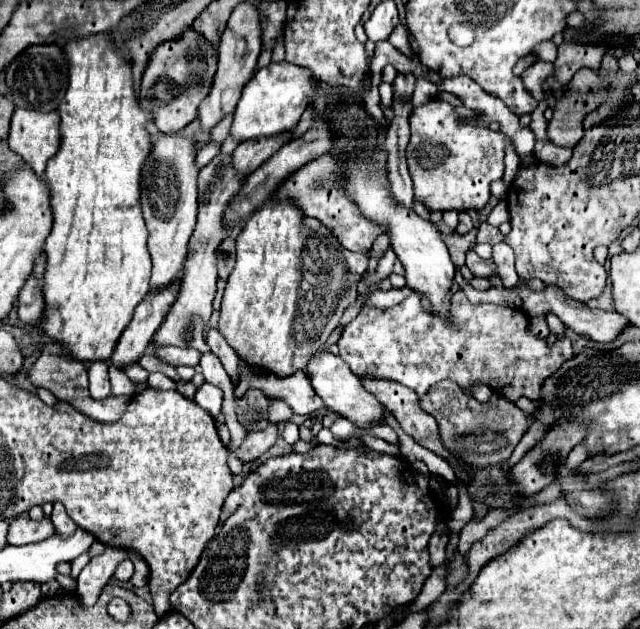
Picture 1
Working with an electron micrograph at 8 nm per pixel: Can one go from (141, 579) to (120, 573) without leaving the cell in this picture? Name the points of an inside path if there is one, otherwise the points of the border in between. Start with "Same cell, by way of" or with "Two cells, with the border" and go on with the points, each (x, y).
Two cells, with the border (127, 558), (130, 558), (130, 561), (132, 561), (135, 567), (134, 574), (132, 575), (132, 578), (129, 581)

